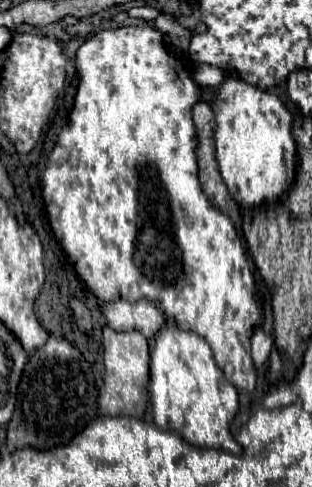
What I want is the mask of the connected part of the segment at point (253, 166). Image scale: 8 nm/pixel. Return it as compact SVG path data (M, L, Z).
M227 78L219 88L213 112L217 118L217 162L233 200L241 208L263 204L263 200L279 200L287 192L291 176L295 176L293 114L275 94L235 78Z

